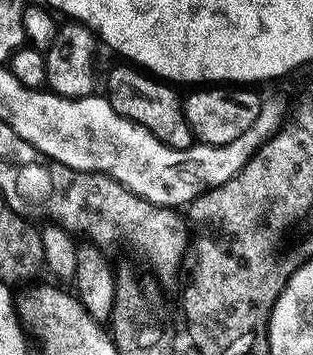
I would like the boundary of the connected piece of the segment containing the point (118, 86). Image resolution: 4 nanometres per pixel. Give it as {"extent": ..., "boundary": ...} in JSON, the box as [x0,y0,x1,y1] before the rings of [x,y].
{"extent":[105,64,193,148],"boundary":[[[119,64],[107,74],[107,90],[105,96],[113,108],[121,116],[141,124],[164,142],[169,148],[189,148],[193,145],[193,135],[183,118],[183,104],[180,95],[175,95],[168,83],[136,68],[131,64]]]}

